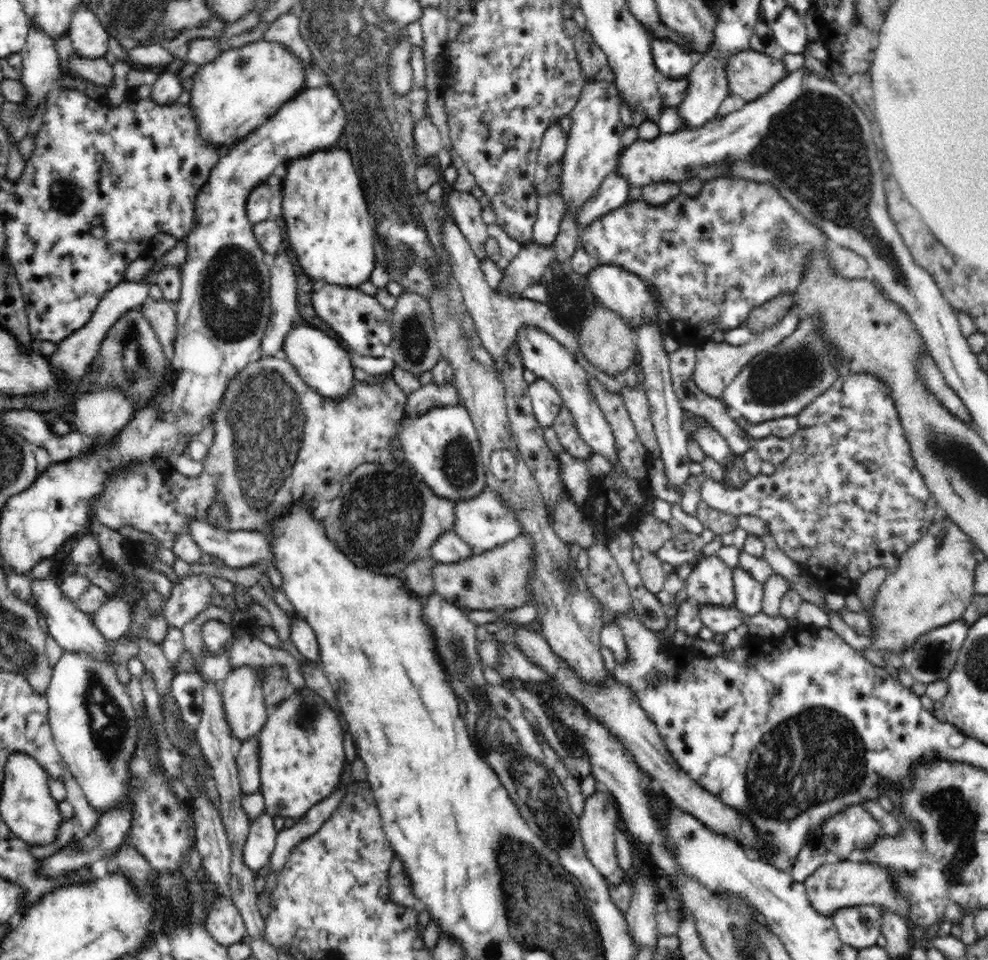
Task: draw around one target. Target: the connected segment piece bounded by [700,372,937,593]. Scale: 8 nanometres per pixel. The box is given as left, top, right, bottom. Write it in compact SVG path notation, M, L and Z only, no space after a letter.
M843 373L836 383L832 384L824 394L820 394L810 406L806 406L797 416L799 430L791 437L793 448L792 455L778 467L774 468L771 476L760 474L758 477L751 477L744 486L737 488L728 488L724 483L714 480L710 476L701 475L701 501L708 504L716 511L725 512L732 516L758 516L760 520L766 522L767 531L773 536L776 544L791 558L791 560L800 566L802 572L807 574L815 584L824 589L832 589L836 592L846 593L854 591L857 581L869 570L877 567L884 567L889 572L894 572L900 564L900 555L907 551L921 536L924 536L928 529L934 524L936 516L937 501L930 493L924 477L915 468L911 448L905 439L904 429L900 422L900 415L896 409L896 403L890 395L888 385L874 375L874 373Z

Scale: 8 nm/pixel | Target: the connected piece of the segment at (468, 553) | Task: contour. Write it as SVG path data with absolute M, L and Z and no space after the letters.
M453 530L442 533L432 543L429 550L431 558L438 563L456 563L472 557L476 552L466 544Z

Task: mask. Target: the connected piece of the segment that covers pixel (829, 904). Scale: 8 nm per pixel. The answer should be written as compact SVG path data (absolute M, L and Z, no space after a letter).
M831 859L819 866L803 883L812 909L826 917L831 917L840 908L864 905L886 907L904 919L909 914L909 902L896 891L890 871L878 864Z

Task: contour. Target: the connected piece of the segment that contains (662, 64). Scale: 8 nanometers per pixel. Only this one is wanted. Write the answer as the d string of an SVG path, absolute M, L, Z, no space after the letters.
M654 38L651 47L656 68L670 80L682 80L696 63L694 55L670 39Z

